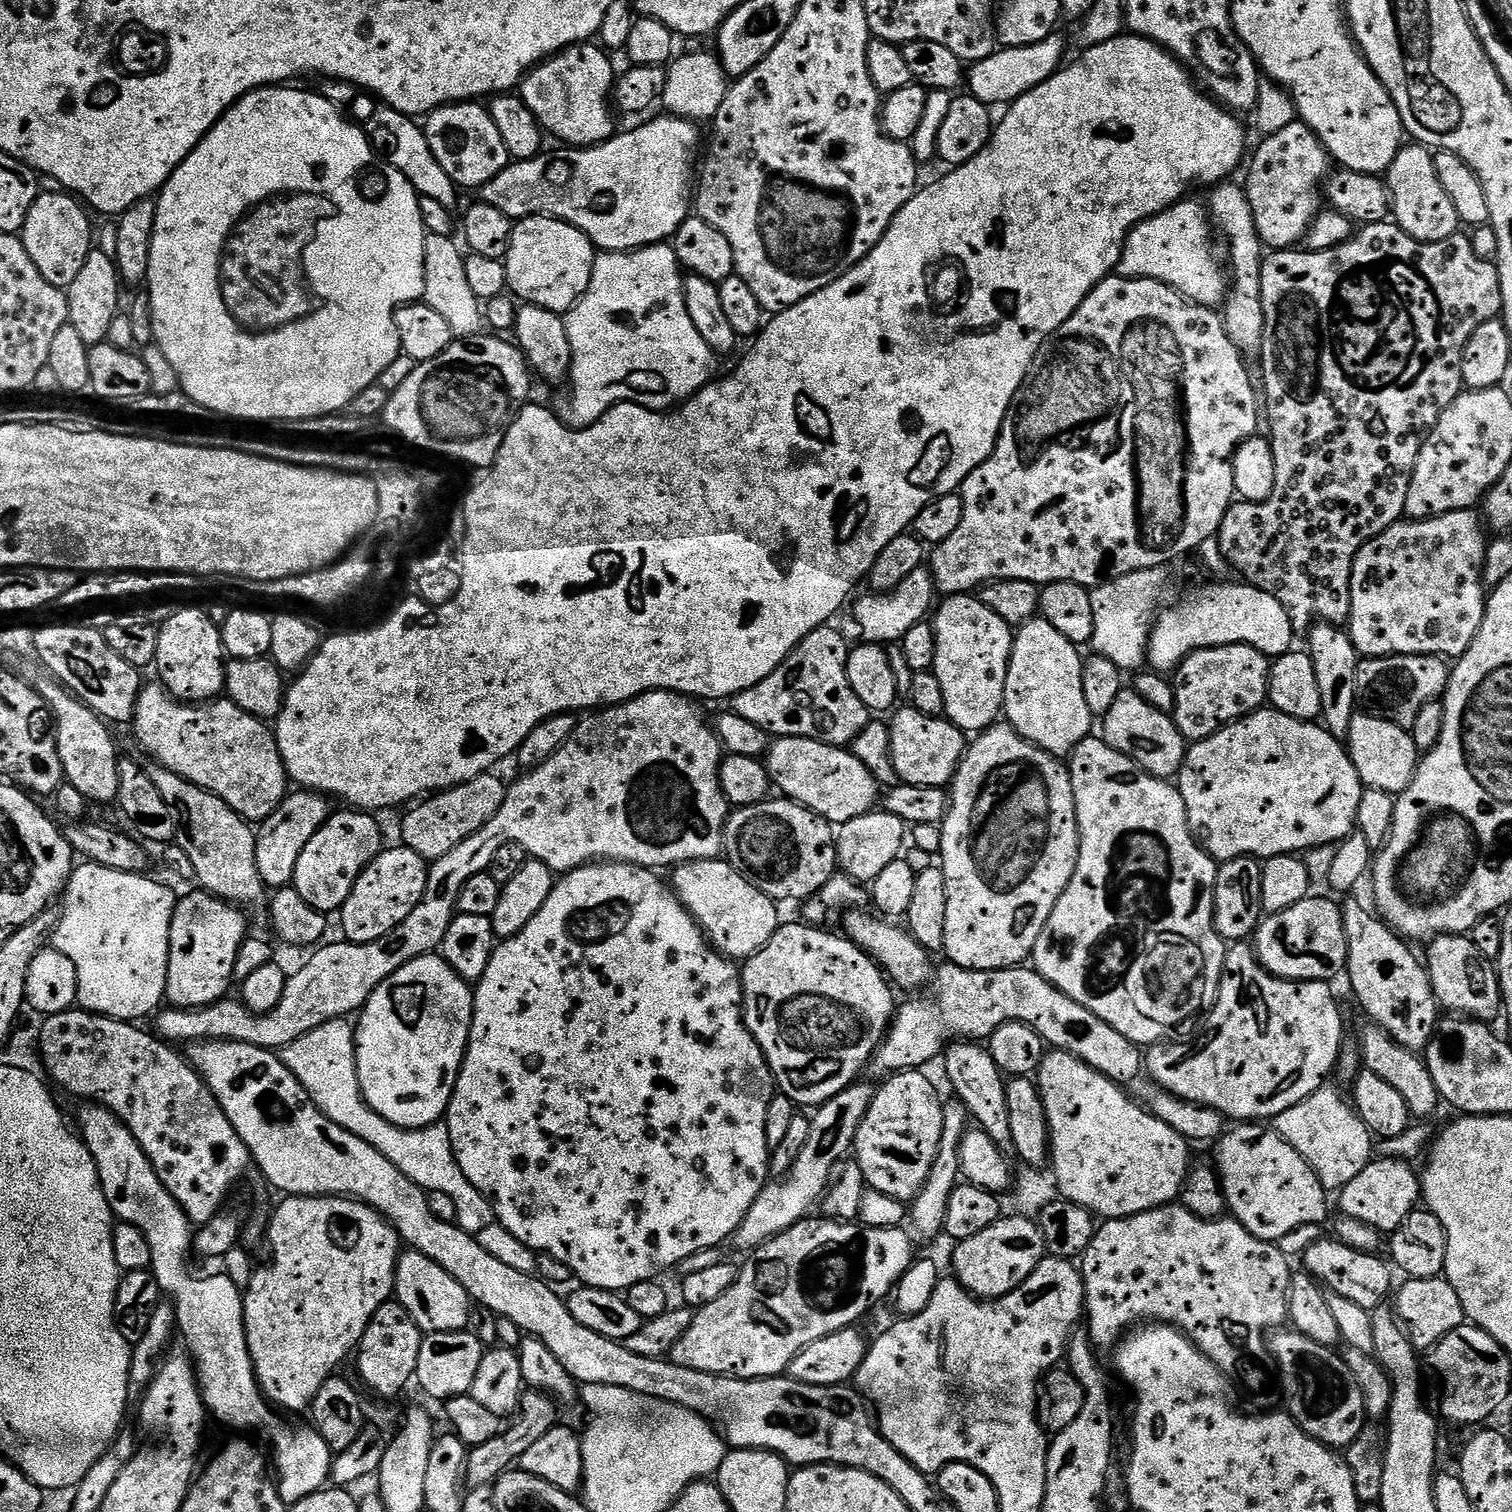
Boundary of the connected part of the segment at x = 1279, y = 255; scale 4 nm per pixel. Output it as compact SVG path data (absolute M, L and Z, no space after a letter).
M1395 222L1365 224L1344 244L1330 250L1272 250L1263 257L1260 265L1262 278L1262 310L1264 311L1264 341L1258 353L1259 371L1264 373L1264 389L1268 399L1267 435L1270 437L1276 477L1270 498L1257 504L1233 503L1222 518L1218 533L1220 552L1225 561L1241 572L1247 583L1269 592L1286 610L1293 629L1304 634L1323 622L1337 626L1347 625L1350 614L1350 578L1354 558L1368 541L1382 534L1391 524L1399 524L1404 516L1406 494L1410 490L1410 478L1418 462L1418 454L1432 433L1438 418L1459 398L1464 388L1462 358L1470 334L1482 326L1482 322L1497 319L1502 310L1502 285L1498 282L1498 270L1492 260L1474 252L1467 235L1457 234L1442 238L1442 242L1422 242L1410 238Z

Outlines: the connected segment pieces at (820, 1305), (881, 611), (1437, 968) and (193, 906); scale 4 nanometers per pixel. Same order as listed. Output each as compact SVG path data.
M805 1218L798 1221L792 1228L788 1228L785 1232L779 1232L773 1240L767 1240L749 1255L752 1257L745 1262L744 1268L742 1264L734 1286L730 1286L730 1290L726 1290L726 1294L722 1294L722 1298L718 1298L718 1302L710 1302L710 1306L699 1309L693 1315L690 1330L686 1330L684 1337L671 1350L670 1359L675 1364L686 1366L690 1370L709 1372L715 1376L736 1376L739 1380L767 1380L787 1373L789 1366L792 1365L793 1358L803 1348L810 1346L810 1342L818 1342L818 1338L826 1338L826 1334L834 1334L843 1328L853 1327L857 1322L860 1322L856 1320L862 1319L871 1310L872 1304L886 1299L887 1296L889 1299L893 1295L897 1282L902 1278L902 1274L906 1274L906 1270L912 1265L912 1261L917 1259L918 1252L916 1252L915 1246L912 1245L913 1237L903 1227L867 1228L866 1225L859 1222L841 1222L827 1218L812 1219Z
M928 566L914 570L914 574L909 574L894 591L876 592L871 595L864 596L856 605L855 603L851 605L852 616L856 619L861 634L864 635L861 637L869 644L881 646L895 645L904 637L906 630L925 623L938 600L936 583L932 580L932 569Z
M1441 934L1427 945L1426 967L1437 1005L1448 1012L1464 1018L1493 1023L1502 1012L1500 983L1497 980L1495 963L1483 956L1472 940L1464 934Z
M203 890L195 891L177 899L170 923L169 973L166 974L165 997L173 1008L205 1008L225 999L229 995L228 987L234 984L234 958L238 958L238 950L250 932L248 920L243 916L245 913L237 905L219 900Z

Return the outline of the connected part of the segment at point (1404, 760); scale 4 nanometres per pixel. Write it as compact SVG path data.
M1358 714L1350 722L1346 747L1348 757L1354 762L1354 770L1358 770L1360 783L1365 788L1382 790L1395 797L1404 792L1406 786L1410 786L1416 765L1422 759L1421 753L1416 751L1416 743L1409 729L1367 714Z

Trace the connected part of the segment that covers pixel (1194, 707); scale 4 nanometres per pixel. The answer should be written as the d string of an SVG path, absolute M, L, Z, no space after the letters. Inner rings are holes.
M1245 644L1191 652L1174 673L1174 710L1170 713L1185 741L1205 740L1218 729L1265 707L1269 667L1269 657Z

